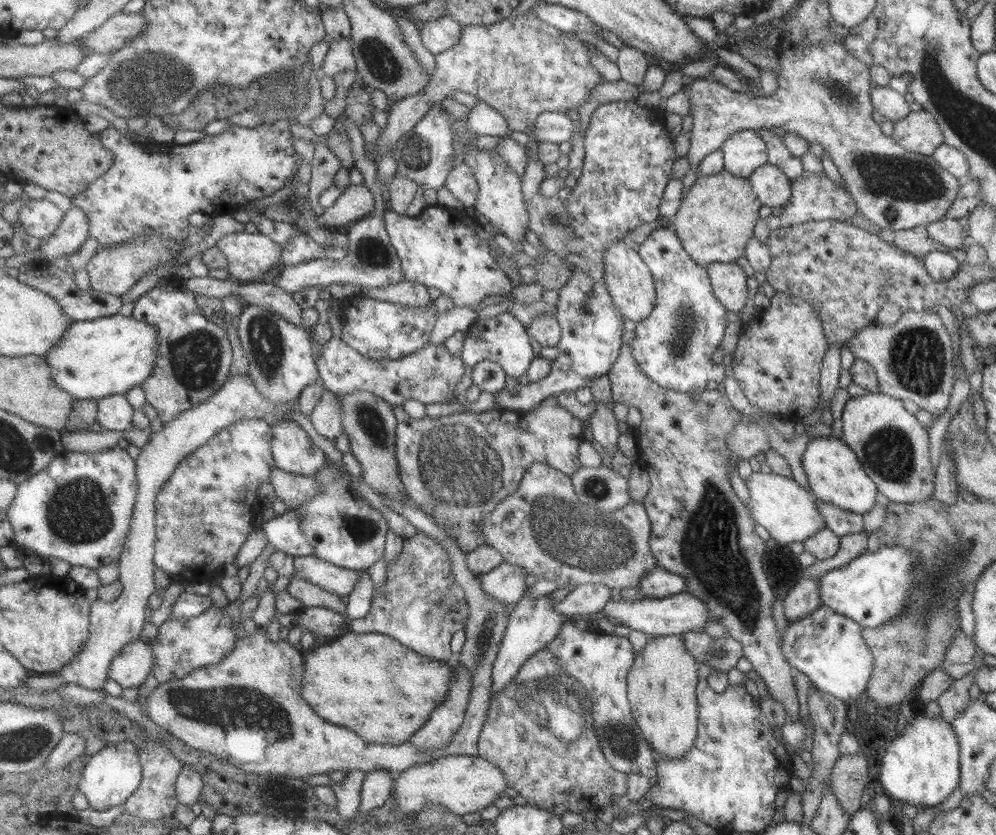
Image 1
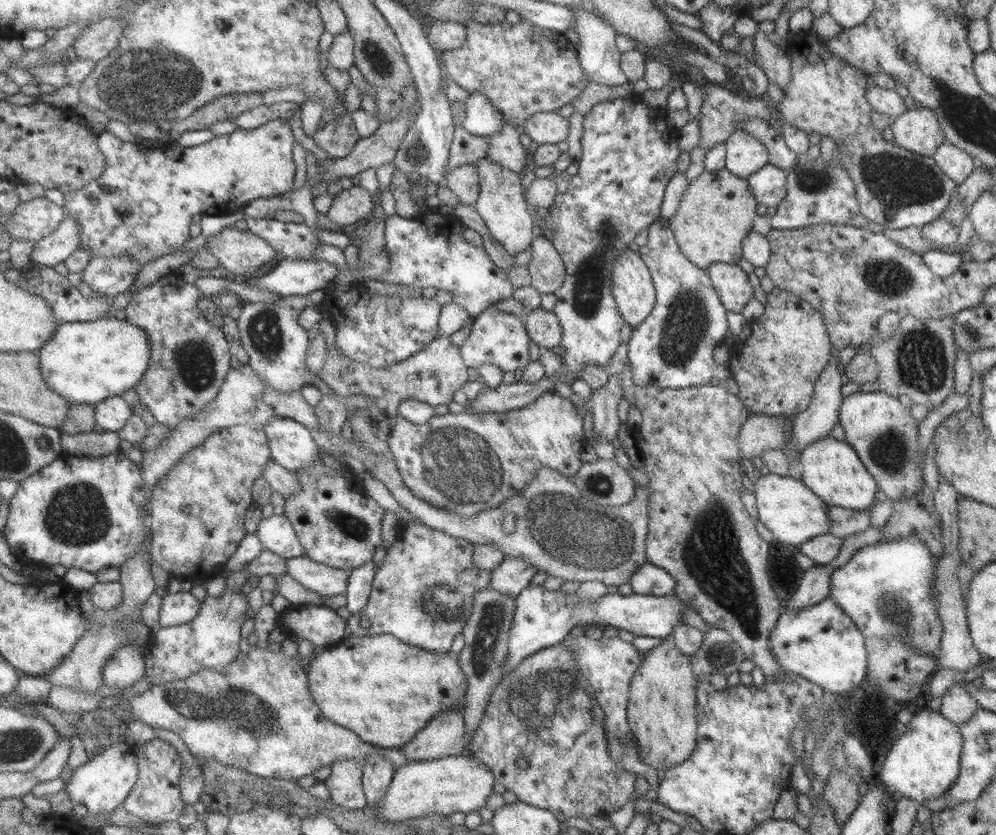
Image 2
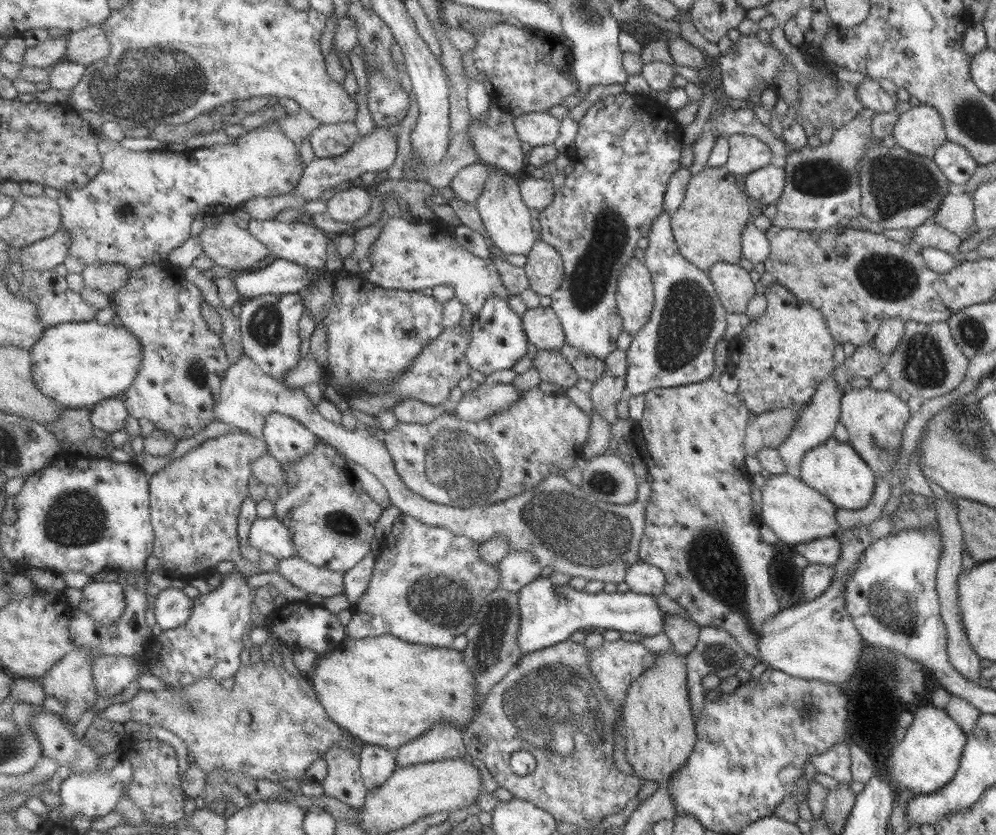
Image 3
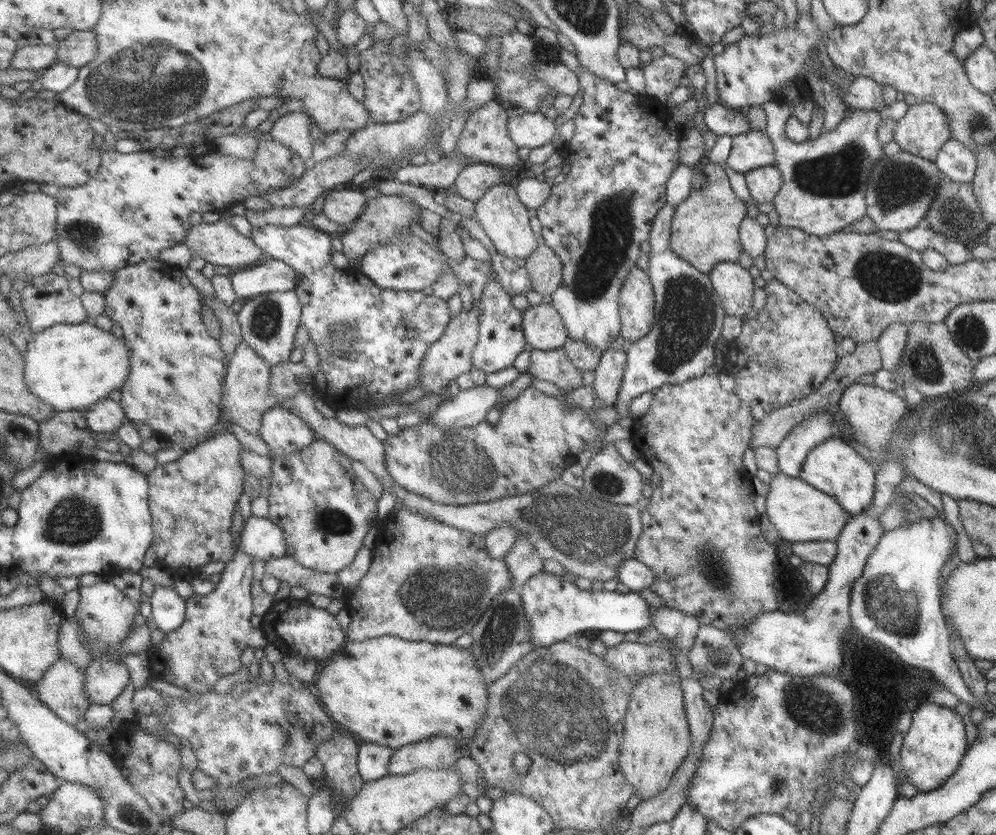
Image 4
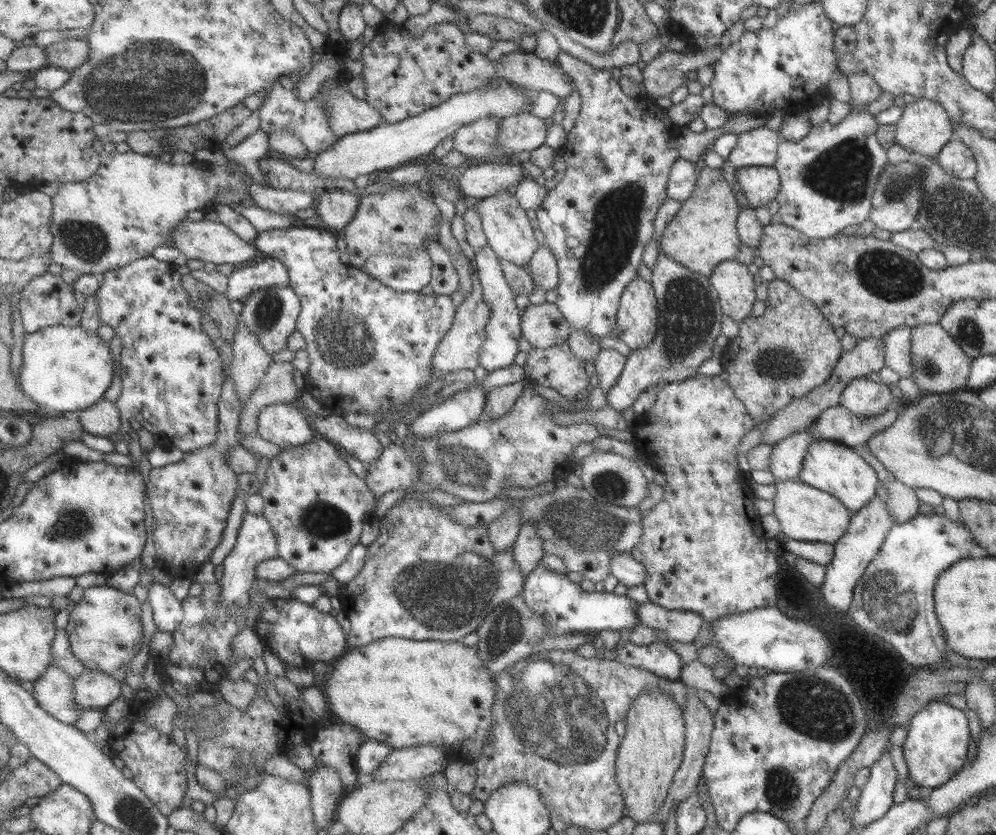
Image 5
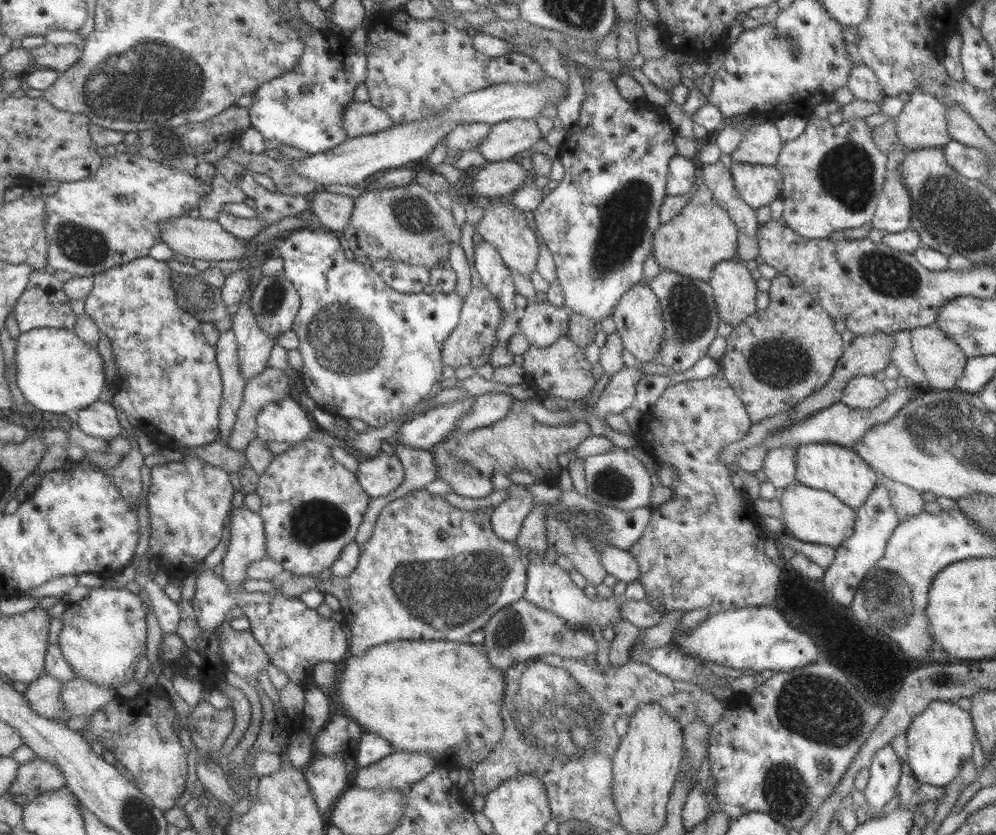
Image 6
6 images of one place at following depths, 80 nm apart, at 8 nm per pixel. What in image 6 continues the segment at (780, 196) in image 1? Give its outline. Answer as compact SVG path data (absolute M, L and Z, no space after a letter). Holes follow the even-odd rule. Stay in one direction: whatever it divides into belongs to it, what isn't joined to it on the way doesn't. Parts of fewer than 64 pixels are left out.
M731 160L730 175L738 196L753 210L778 199L781 173L775 165L763 166Z

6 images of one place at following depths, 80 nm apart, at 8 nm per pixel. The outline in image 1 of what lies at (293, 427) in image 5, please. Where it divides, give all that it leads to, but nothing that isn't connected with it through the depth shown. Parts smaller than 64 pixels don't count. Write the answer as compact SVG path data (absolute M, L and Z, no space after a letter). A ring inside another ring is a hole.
M289 418L269 425L269 444L277 469L297 476L312 477L329 461L314 446L307 433Z

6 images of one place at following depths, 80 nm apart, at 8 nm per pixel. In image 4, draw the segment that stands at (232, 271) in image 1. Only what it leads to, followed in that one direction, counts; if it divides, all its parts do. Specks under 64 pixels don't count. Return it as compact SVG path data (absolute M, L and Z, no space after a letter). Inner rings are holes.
M225 212L221 218L206 217L197 226L190 226L185 234L185 240L181 244L189 249L189 253L193 255L193 259L201 258L205 263L216 266L227 266L234 268L247 268L253 265L253 262L259 262L261 256L260 247L257 247L251 238L245 238L237 233L233 226L229 223L229 214Z

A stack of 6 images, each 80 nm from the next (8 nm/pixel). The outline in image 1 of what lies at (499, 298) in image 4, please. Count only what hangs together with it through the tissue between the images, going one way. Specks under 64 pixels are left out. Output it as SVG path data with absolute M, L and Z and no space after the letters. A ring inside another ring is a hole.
M511 313L480 319L476 318L472 326L466 331L467 334L463 339L460 359L464 366L473 367L481 360L491 360L491 362L499 364L505 376L517 378L525 374L531 359L535 358L533 357L531 344L529 344L526 328L521 326L521 322L516 320Z

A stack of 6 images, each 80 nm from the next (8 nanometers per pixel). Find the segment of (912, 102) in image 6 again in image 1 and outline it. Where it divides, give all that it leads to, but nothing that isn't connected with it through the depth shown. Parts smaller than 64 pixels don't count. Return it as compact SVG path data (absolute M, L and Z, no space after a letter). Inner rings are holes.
M909 111L893 123L892 137L901 148L929 156L943 142L939 125L929 112Z

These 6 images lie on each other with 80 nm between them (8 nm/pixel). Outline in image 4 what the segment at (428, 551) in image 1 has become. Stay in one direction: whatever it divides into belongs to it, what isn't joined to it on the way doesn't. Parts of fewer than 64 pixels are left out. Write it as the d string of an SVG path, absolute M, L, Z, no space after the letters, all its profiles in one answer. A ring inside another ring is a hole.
M400 507L395 512L391 512L379 525L378 536L370 549L370 565L357 581L351 591L345 591L343 596L344 609L350 617L350 623L346 629L346 640L349 642L363 642L370 638L379 636L394 636L408 641L425 641L439 644L453 644L458 636L469 633L472 626L481 618L481 615L488 609L489 603L501 593L512 588L512 576L503 558L491 558L486 553L484 536L473 534L466 530L459 530L454 526L449 526L437 519L426 517L422 514L414 513L407 508Z

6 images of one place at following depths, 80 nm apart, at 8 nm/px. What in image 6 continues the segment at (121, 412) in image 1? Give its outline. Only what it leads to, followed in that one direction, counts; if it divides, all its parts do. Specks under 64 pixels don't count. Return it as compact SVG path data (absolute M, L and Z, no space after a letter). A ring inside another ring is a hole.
M96 400L93 404L76 412L74 418L81 432L93 438L109 441L119 435L121 430L115 409L109 402Z

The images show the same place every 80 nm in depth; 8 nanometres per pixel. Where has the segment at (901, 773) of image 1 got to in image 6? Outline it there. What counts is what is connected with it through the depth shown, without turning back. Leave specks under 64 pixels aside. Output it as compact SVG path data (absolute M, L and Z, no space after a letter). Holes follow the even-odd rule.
M933 700L915 716L906 731L907 764L913 776L923 784L944 787L959 772L961 765L972 755L974 726L969 711L961 710L951 701Z

